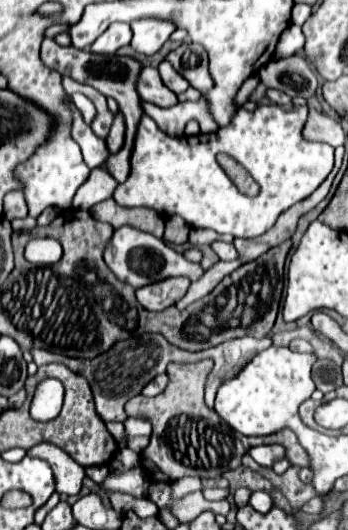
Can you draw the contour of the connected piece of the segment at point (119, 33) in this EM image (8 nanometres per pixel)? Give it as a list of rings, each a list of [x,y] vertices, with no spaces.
[[[113,23],[103,35],[97,37],[97,41],[87,47],[89,53],[97,55],[113,55],[117,49],[129,45],[131,41],[131,27],[127,23]]]

